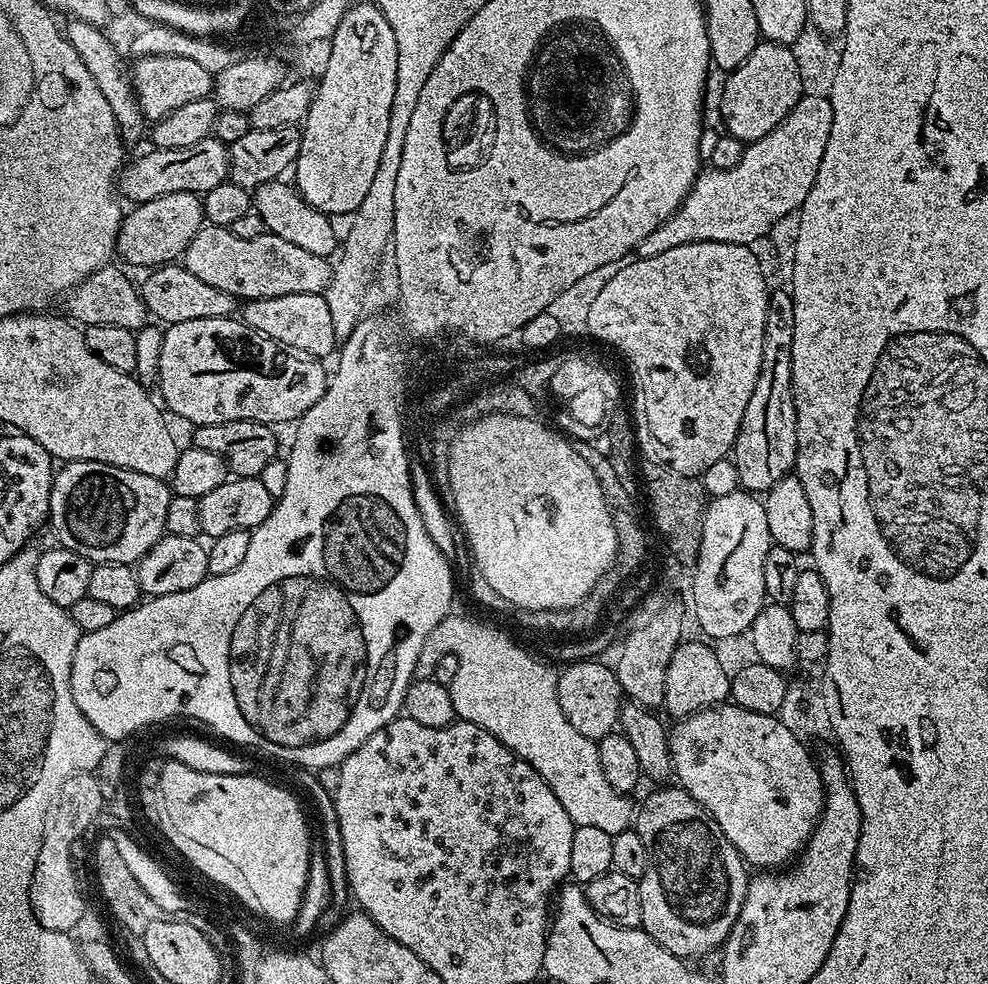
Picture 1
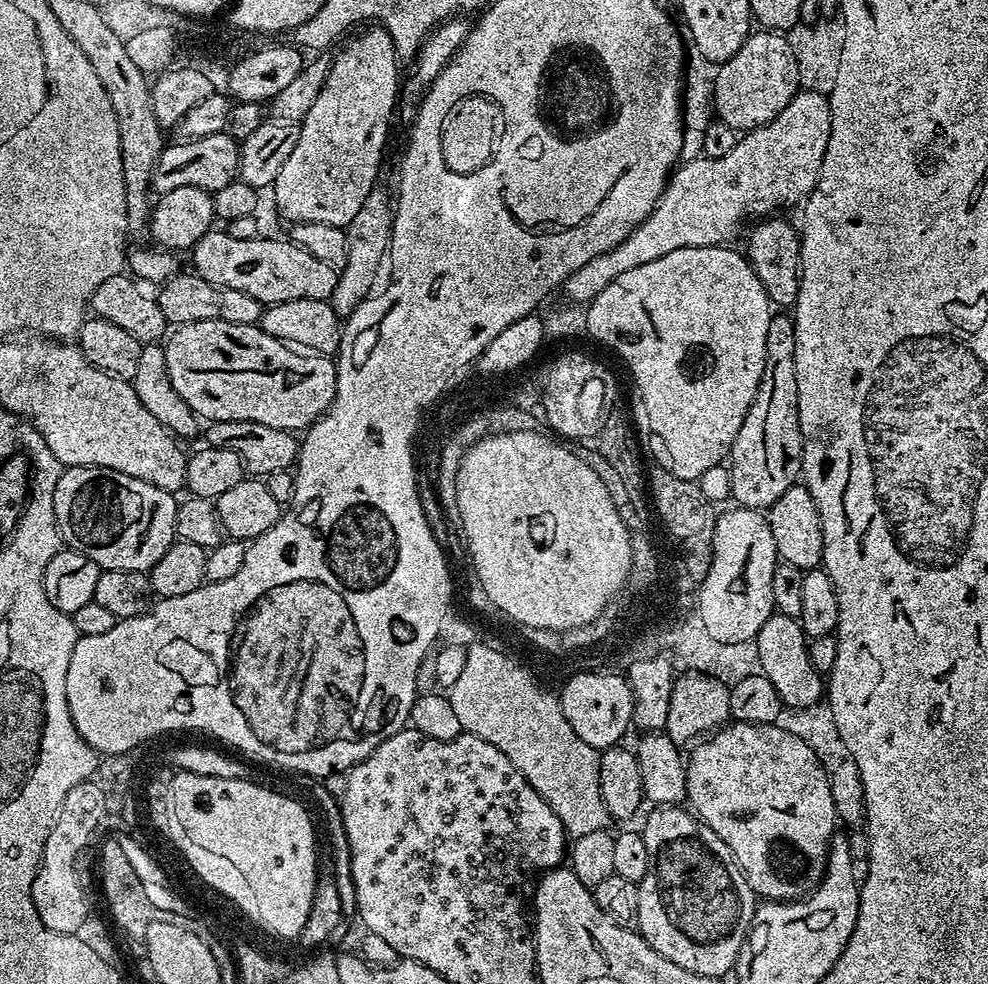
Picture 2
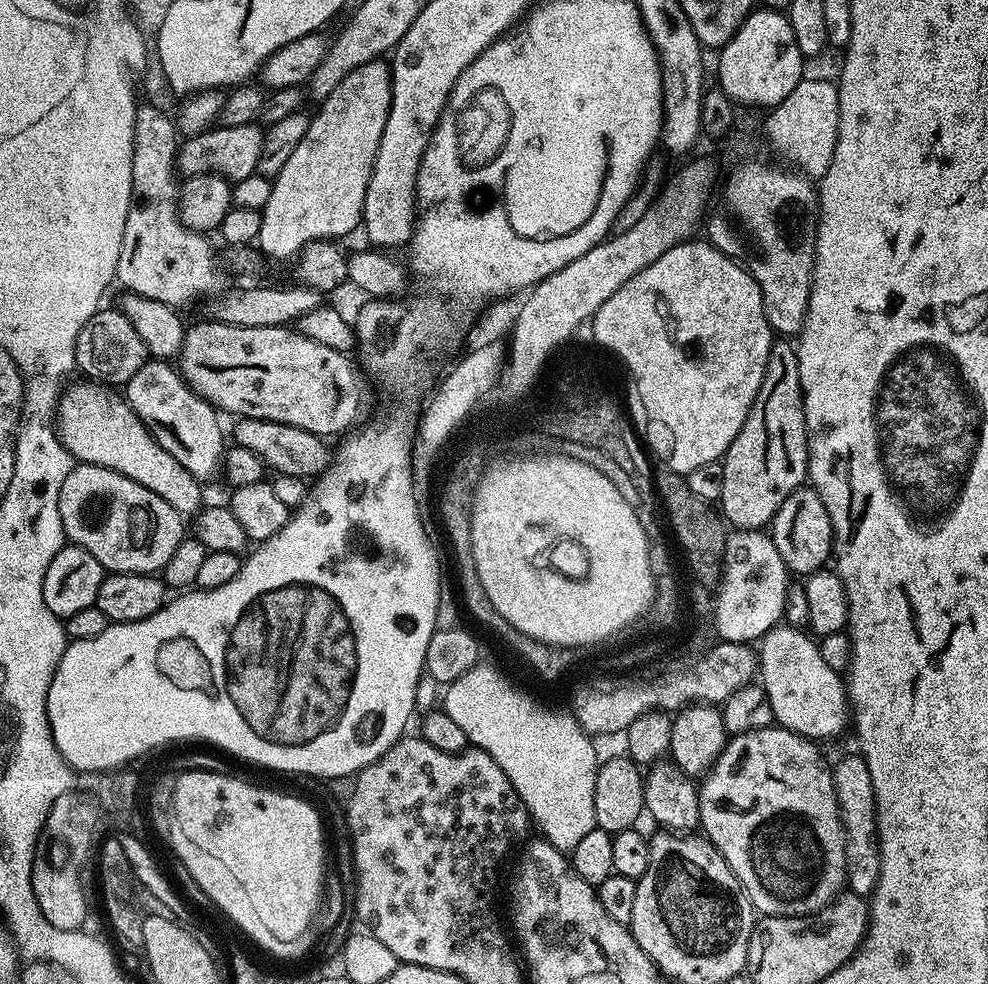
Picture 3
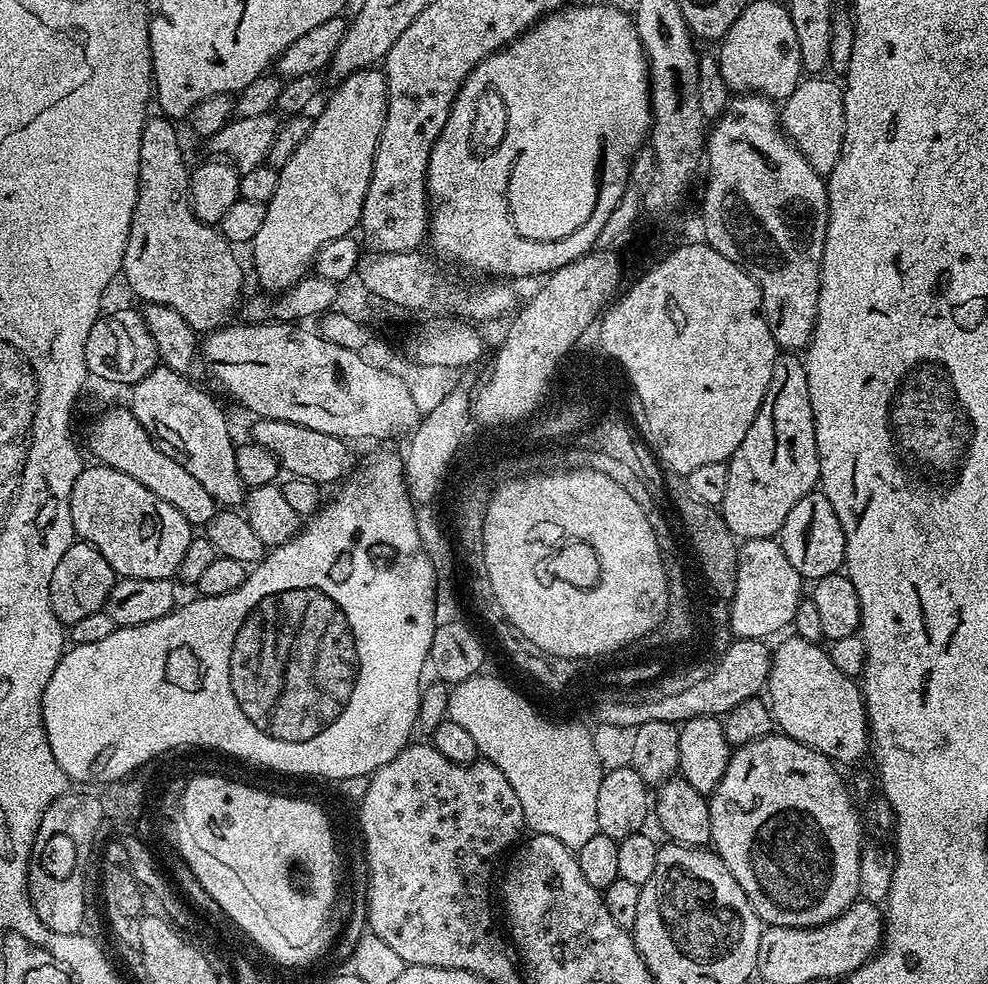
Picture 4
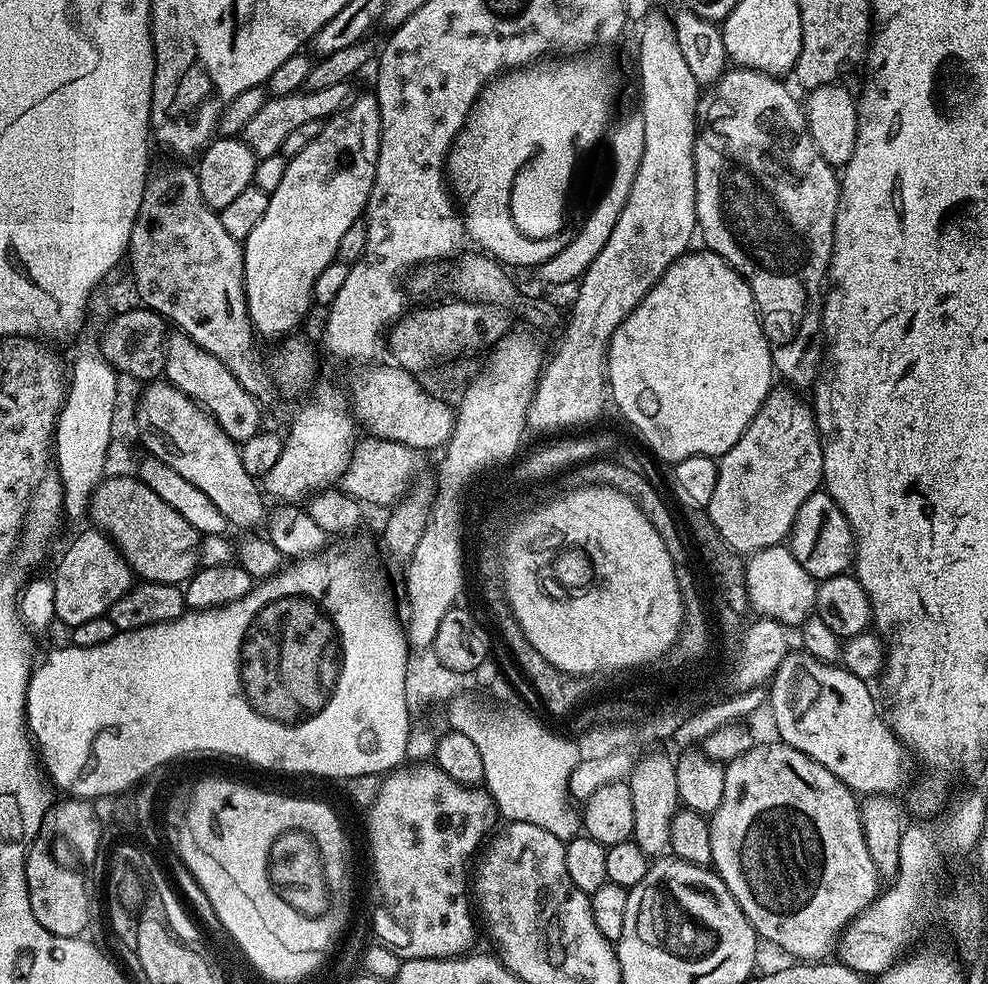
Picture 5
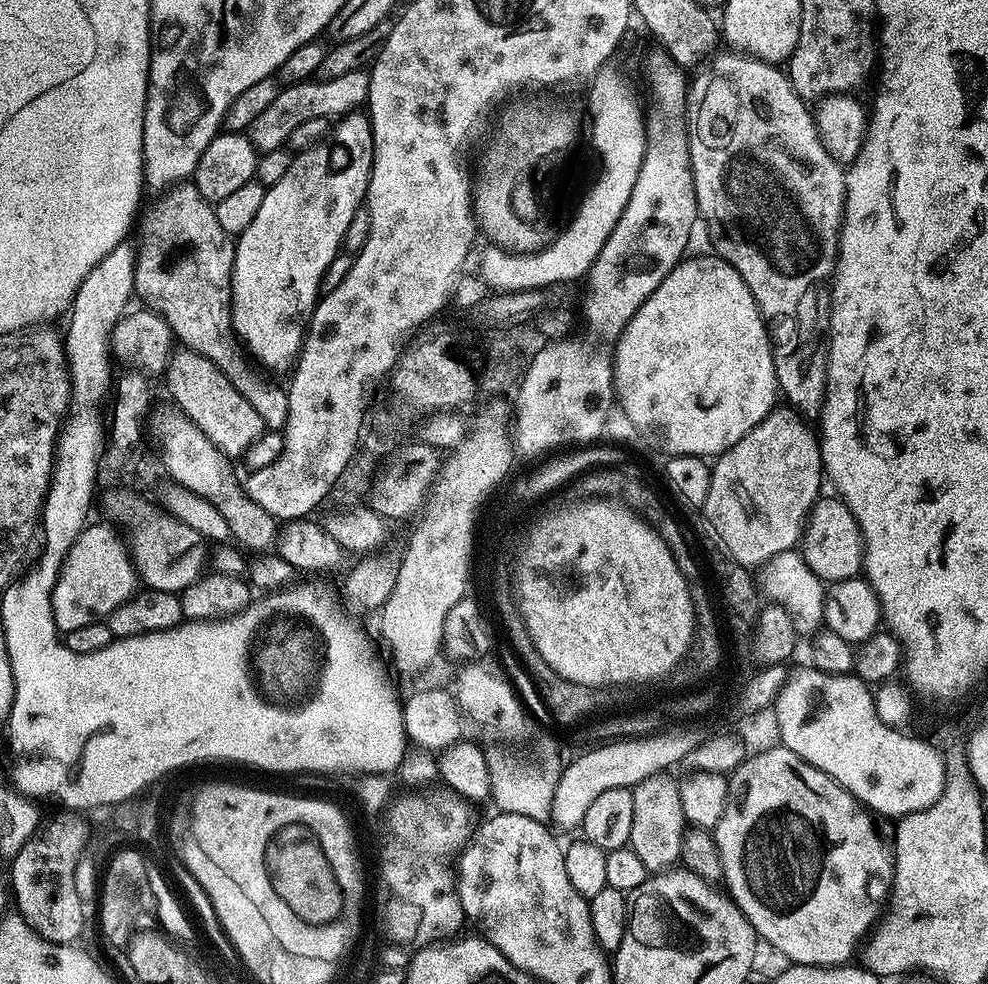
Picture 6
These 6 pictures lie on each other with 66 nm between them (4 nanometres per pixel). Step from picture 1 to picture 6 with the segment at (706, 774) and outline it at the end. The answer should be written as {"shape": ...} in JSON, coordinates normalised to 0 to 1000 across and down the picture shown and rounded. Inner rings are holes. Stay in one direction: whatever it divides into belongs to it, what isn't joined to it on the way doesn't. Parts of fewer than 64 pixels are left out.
{"shape":[[[793,758],[775,762],[774,765],[764,766],[763,769],[751,773],[737,789],[735,823],[723,842],[727,868],[733,885],[731,894],[732,897],[737,897],[735,899],[737,910],[751,925],[751,929],[765,946],[766,952],[772,958],[774,955],[779,962],[786,963],[798,975],[798,978],[802,980],[827,980],[833,984],[857,981],[861,977],[858,975],[861,974],[862,966],[865,963],[867,966],[868,960],[876,954],[877,948],[888,938],[889,932],[901,911],[905,884],[891,862],[891,856],[887,852],[887,843],[879,829],[881,829],[880,822],[876,821],[870,814],[865,813],[848,795],[844,795],[844,791],[840,791],[832,783],[820,778],[820,774],[808,770],[808,766],[804,766]]]}

